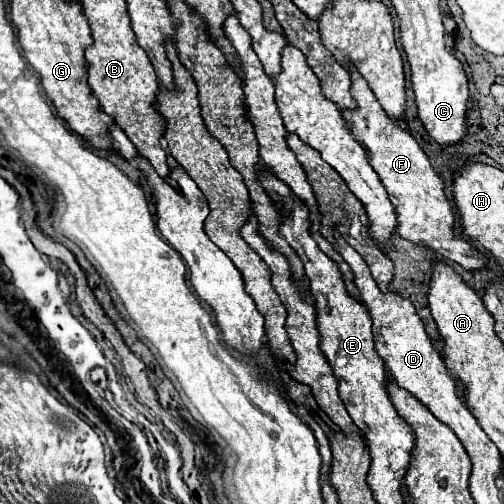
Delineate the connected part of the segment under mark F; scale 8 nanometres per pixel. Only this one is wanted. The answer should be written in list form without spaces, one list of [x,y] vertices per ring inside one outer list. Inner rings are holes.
[[[349,64],[349,74],[353,80],[351,96],[357,102],[357,108],[353,110],[341,110],[341,116],[345,120],[345,126],[353,134],[353,138],[365,148],[369,164],[379,174],[379,180],[383,182],[391,204],[397,210],[397,232],[417,244],[425,244],[433,248],[443,258],[449,258],[457,264],[461,264],[465,270],[477,270],[485,266],[485,258],[473,250],[465,240],[459,240],[453,236],[453,210],[445,196],[443,180],[437,176],[433,166],[429,164],[425,152],[417,144],[417,140],[405,130],[401,120],[393,120],[387,116],[387,112],[377,102],[375,94],[371,92],[369,84],[353,64]]]

